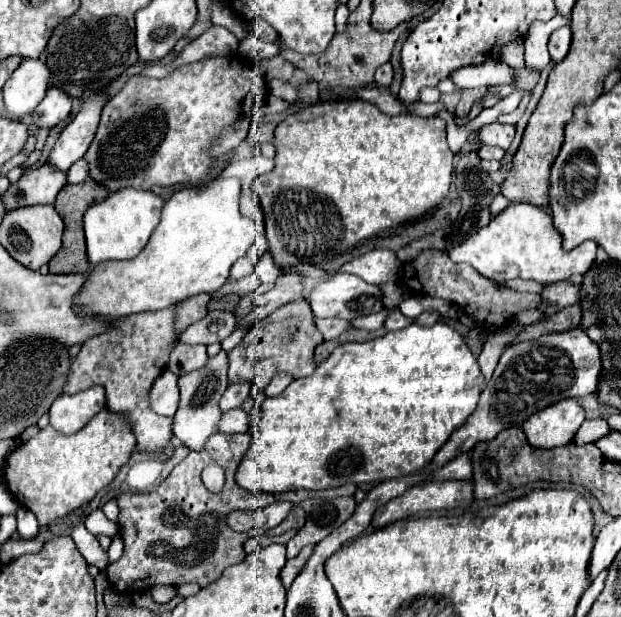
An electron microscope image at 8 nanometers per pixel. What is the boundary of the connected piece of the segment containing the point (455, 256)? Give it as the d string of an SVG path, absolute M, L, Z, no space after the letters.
M511 204L501 214L493 216L487 226L473 232L465 242L449 252L453 262L467 262L489 280L525 278L535 282L561 282L571 276L583 276L595 260L597 244L583 242L573 250L563 250L561 234L553 224L551 210L531 204Z

